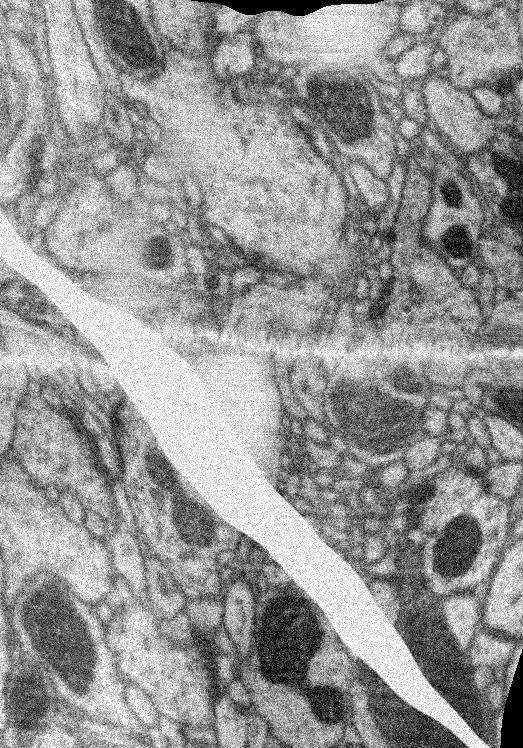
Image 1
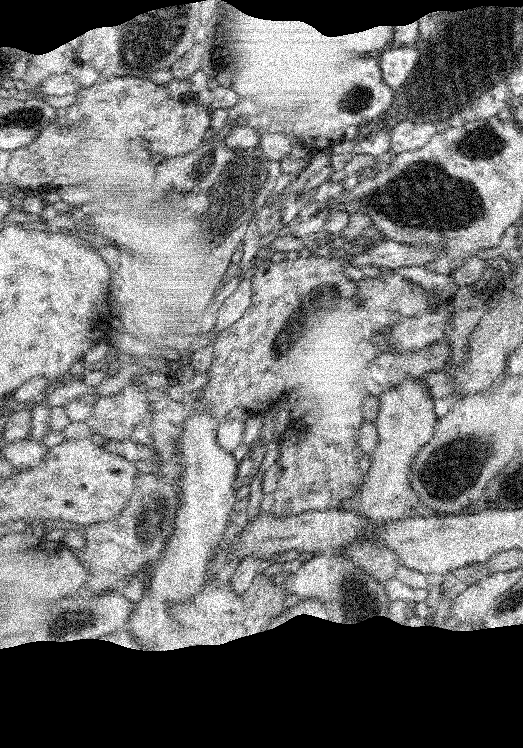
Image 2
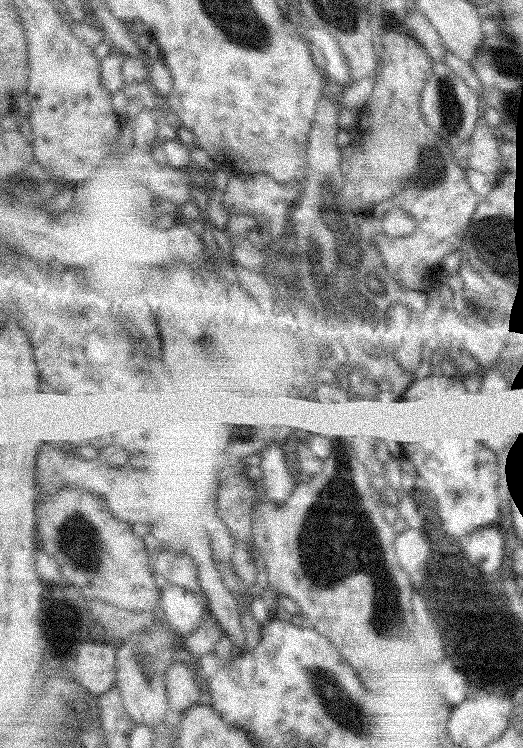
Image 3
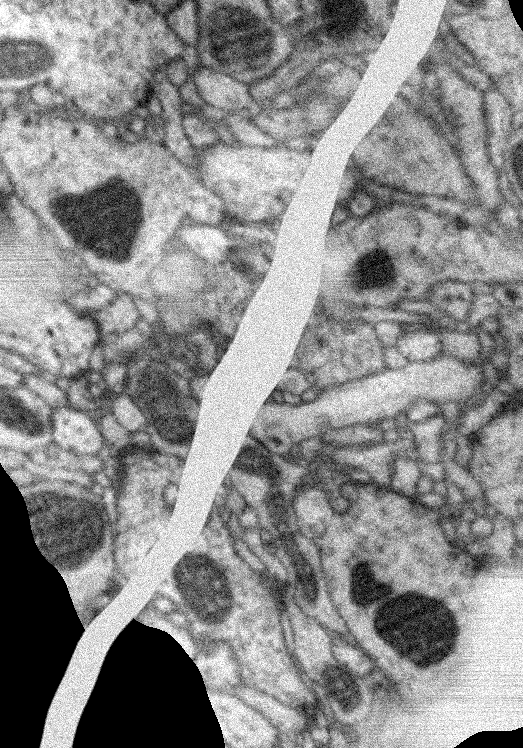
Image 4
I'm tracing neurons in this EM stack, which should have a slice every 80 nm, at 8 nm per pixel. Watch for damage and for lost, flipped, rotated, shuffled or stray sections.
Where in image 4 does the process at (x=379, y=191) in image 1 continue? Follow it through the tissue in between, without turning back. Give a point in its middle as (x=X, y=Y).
(x=355, y=661)

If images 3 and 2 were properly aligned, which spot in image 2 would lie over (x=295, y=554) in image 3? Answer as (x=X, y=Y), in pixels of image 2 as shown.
(x=457, y=233)

